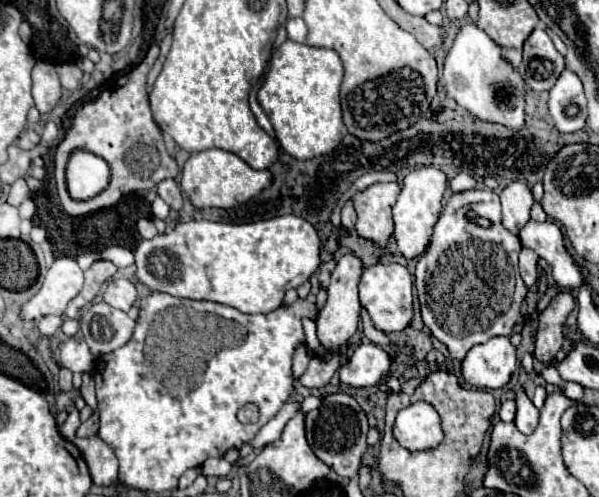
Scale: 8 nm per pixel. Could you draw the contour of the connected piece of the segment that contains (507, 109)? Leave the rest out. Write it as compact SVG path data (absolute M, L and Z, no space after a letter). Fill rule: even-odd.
M464 25L444 61L444 87L458 105L468 109L480 121L500 123L512 129L524 125L524 81L518 71L502 59L502 49L476 25ZM502 95L502 97L498 97ZM514 95L516 103L504 103L502 97Z

